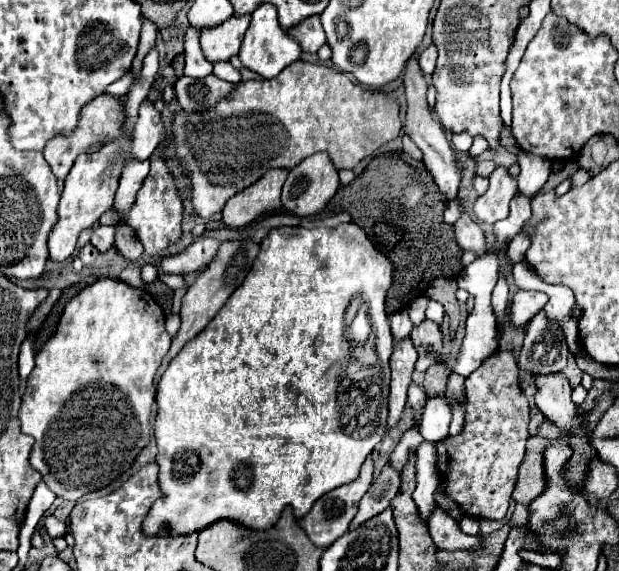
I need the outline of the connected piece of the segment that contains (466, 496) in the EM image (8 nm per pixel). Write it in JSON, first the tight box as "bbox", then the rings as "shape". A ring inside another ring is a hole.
{"bbox":[438,351,530,519],"shape":[[[496,351],[494,357],[488,357],[470,377],[466,377],[466,423],[464,423],[464,429],[456,435],[456,437],[446,437],[442,441],[438,441],[438,471],[442,473],[442,477],[446,479],[446,493],[464,509],[466,515],[472,515],[472,517],[486,517],[486,519],[504,519],[506,511],[508,511],[508,501],[510,501],[510,495],[514,491],[514,483],[518,479],[518,465],[522,463],[524,459],[524,453],[526,453],[526,441],[530,437],[528,433],[528,401],[518,385],[518,369],[516,369],[516,357],[512,355],[512,351]]]}

